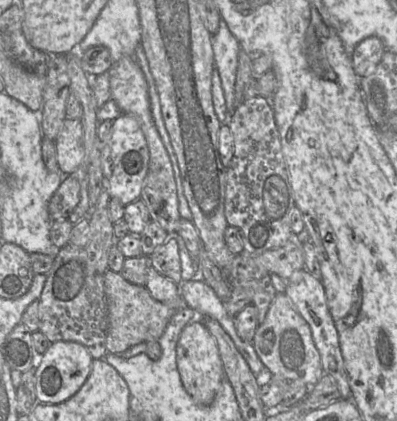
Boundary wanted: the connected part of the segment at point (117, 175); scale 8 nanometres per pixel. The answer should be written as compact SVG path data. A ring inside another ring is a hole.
M121 114L113 120L112 136L108 142L101 144L100 154L103 190L107 191L111 198L117 198L123 205L140 199L150 155L145 136L133 116Z

